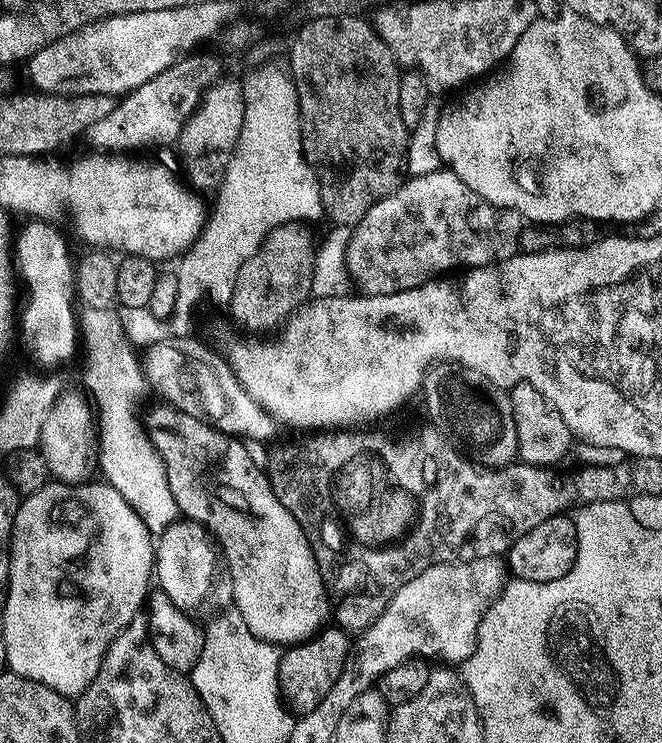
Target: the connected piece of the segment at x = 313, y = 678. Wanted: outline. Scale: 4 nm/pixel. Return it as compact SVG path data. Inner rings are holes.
M339 626L331 627L321 627L315 634L293 643L281 655L280 687L287 703L297 713L314 711L321 704L322 698L326 698L326 694L330 694L330 686L334 686L334 682L338 682L338 674L342 674L348 661L350 655L349 633Z

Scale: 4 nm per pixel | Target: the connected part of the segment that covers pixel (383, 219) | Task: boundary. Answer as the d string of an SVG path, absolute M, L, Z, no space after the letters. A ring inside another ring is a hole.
M439 170L434 173L422 174L405 179L398 190L394 190L394 194L390 194L386 198L382 198L374 206L370 206L370 210L366 210L366 214L355 225L352 240L349 241L347 247L347 263L351 273L354 275L355 281L360 282L364 288L363 291L370 296L389 296L395 292L405 292L411 288L422 286L428 280L434 280L443 277L451 268L460 268L459 270L467 270L470 268L483 268L485 264L499 261L509 250L515 249L518 244L516 228L517 221L511 215L501 214L495 206L490 202L486 202L474 190L470 190L470 186L466 186L466 182L462 182L462 178L458 178L453 172L447 170Z

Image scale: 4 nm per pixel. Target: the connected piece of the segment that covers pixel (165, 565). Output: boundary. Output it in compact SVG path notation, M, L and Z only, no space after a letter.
M187 518L177 519L164 532L159 533L154 544L154 580L159 591L164 592L174 606L178 606L183 612L195 613L195 608L200 608L208 600L212 592L212 583L216 580L216 560L218 564L218 548L208 529Z

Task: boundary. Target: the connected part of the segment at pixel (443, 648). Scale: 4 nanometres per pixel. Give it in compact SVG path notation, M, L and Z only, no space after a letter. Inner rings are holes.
M494 556L430 566L418 578L406 582L406 586L389 599L380 622L374 622L368 627L370 629L370 638L368 638L370 646L376 646L376 668L384 668L388 664L389 672L402 661L413 658L431 658L433 661L436 659L436 662L443 662L448 666L463 665L476 649L476 639L484 611L495 600L505 582L505 565Z

